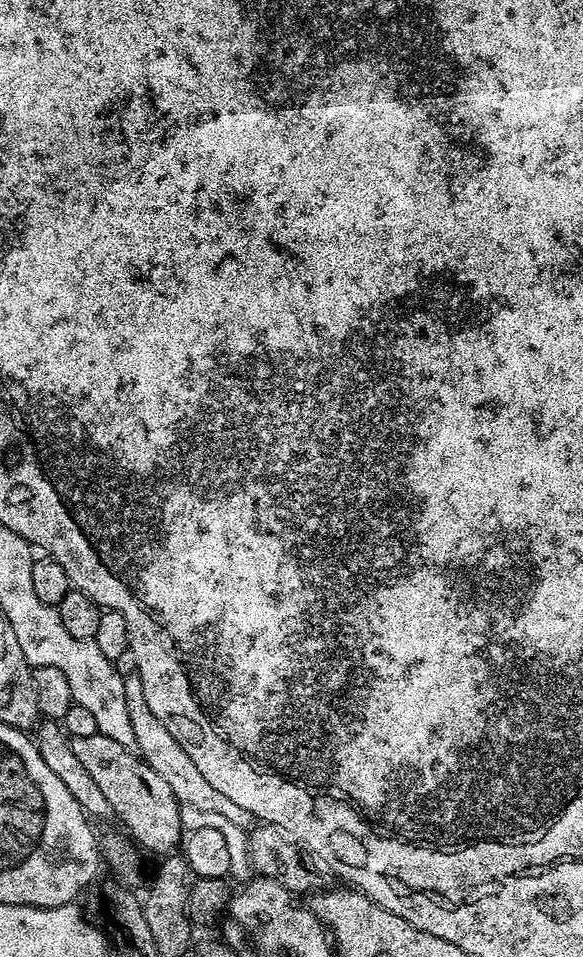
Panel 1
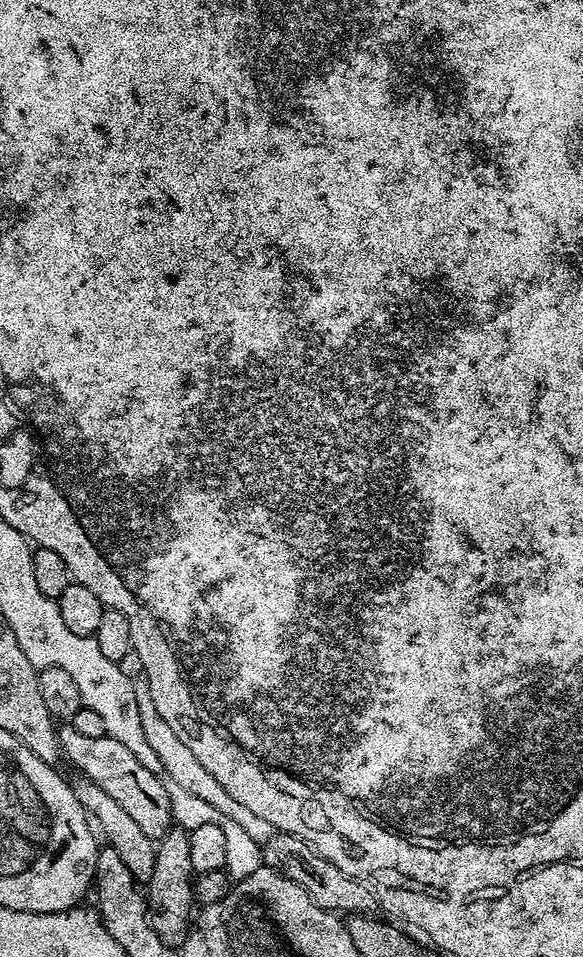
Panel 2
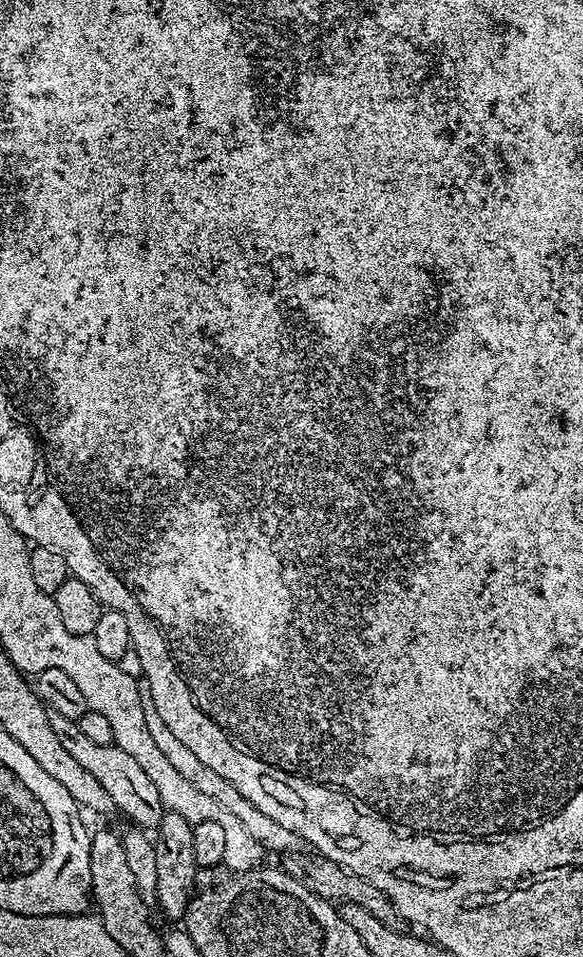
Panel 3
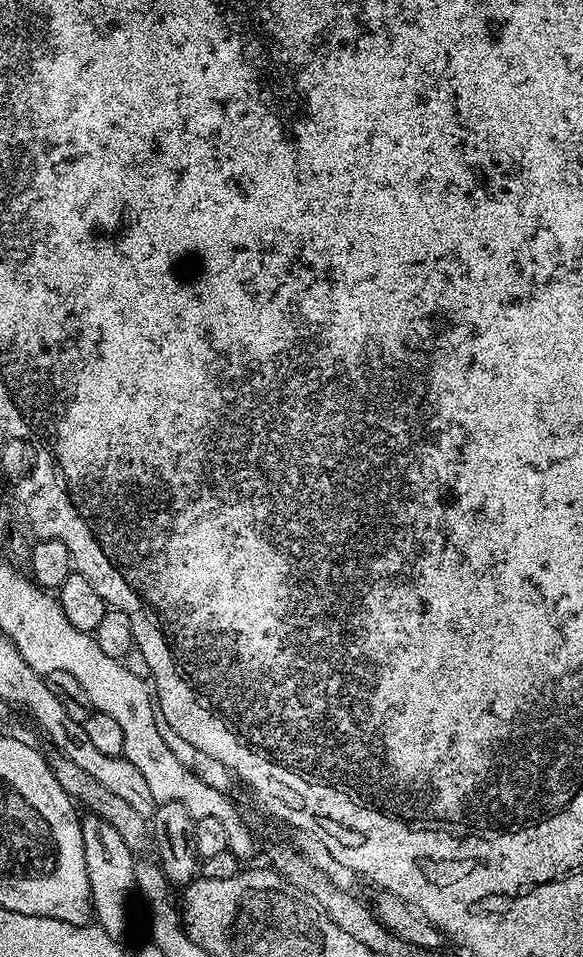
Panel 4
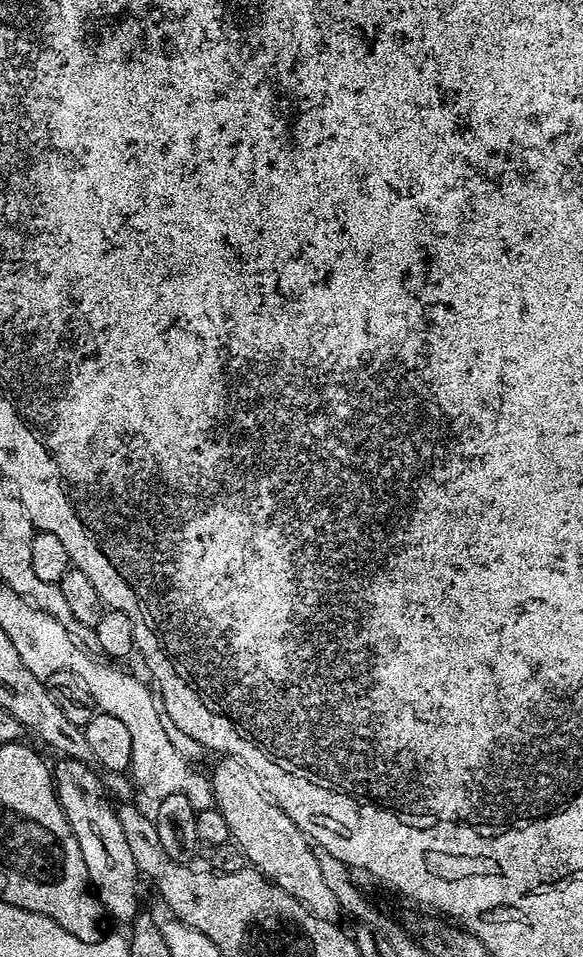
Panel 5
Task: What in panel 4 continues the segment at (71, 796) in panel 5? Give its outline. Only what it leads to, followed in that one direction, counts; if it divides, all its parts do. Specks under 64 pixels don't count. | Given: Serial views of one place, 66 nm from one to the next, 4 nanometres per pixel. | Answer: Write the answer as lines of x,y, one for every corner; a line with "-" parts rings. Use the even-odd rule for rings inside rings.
91,814
85,815
80,829
86,854
86,874
90,882
95,923
111,940
123,941
123,936
128,932
128,903
131,902
132,896
134,900
136,892
134,866
137,857
130,850
130,846
122,842
118,830
114,830
110,822
102,822
102,818

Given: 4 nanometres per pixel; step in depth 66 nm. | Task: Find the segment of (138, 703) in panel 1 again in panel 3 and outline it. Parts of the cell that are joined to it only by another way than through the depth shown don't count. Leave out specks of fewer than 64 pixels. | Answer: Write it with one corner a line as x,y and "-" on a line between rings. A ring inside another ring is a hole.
146,682
140,684
140,697
142,698
142,710
146,714
146,726
150,730
150,735
154,738
154,743
158,745
158,750
162,750
163,756
174,765
174,770
178,770
178,774
182,774
182,778
187,778
197,790
202,790
202,794
214,798
214,802
221,803
226,810
230,811
230,814
240,818
242,826
253,835
256,842
262,844
265,851
280,852
279,854
307,851
308,845
301,836
294,834
293,831
287,830
286,827
267,817
252,802
243,798
242,794
230,785
230,782
226,782
215,770
210,770
210,766
205,766
190,749
182,746
182,742
178,742
178,738
171,732
170,726
166,726
166,722
162,722
162,717
159,716
158,710
154,706
150,686

